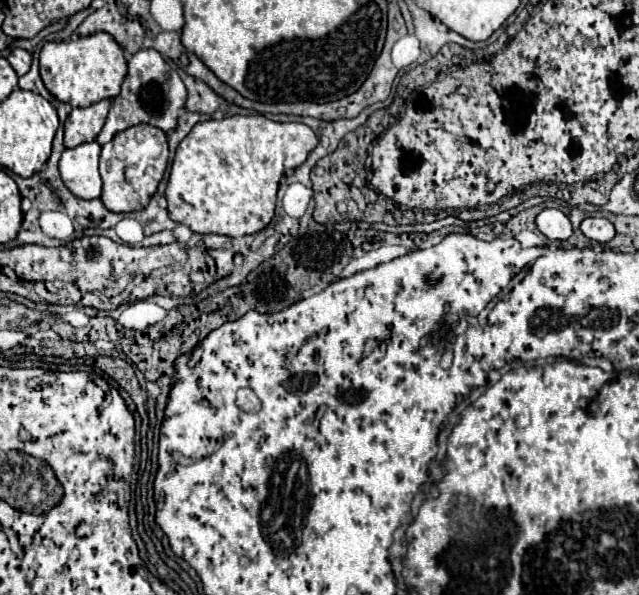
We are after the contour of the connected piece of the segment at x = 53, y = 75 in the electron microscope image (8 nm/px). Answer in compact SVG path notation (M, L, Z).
M92 33L76 41L48 41L40 51L40 75L46 89L62 103L88 107L102 99L114 99L126 77L126 59L120 45L108 33Z

